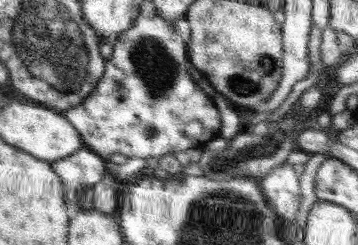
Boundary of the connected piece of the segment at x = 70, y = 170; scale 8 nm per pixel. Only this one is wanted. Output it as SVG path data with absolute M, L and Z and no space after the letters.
M88 147L51 162L54 173L62 179L64 198L78 205L80 191L98 183L108 172L106 161Z

